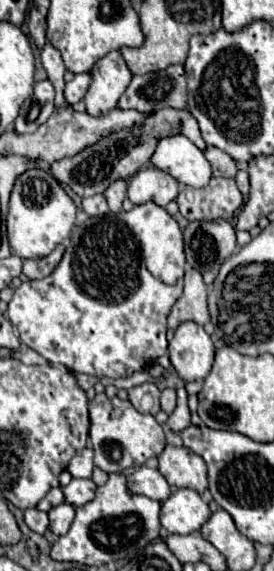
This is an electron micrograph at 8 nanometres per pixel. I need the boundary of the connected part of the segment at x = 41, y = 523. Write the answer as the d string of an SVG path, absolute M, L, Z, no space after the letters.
M36 508L24 510L24 520L26 520L28 528L34 530L34 532L38 532L38 534L44 534L44 530L48 528L48 514L40 512Z

